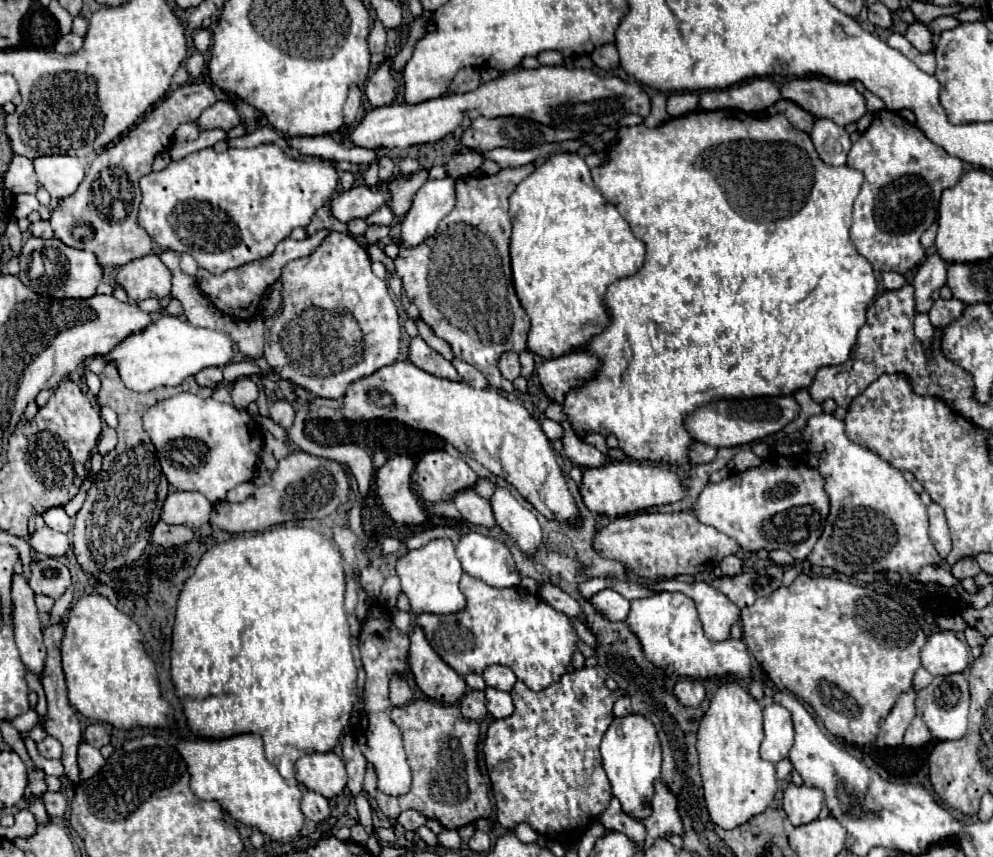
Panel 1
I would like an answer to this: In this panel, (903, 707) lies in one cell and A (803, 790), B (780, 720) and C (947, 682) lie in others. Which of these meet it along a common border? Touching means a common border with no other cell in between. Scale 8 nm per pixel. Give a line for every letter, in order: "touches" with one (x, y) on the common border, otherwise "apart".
A: apart
B: apart
C: touches (914, 704)

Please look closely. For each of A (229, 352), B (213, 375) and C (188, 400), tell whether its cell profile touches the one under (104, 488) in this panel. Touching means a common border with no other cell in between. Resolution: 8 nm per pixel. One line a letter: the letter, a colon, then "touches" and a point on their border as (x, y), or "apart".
A: touches (143, 391)
B: touches (200, 384)
C: touches (149, 435)

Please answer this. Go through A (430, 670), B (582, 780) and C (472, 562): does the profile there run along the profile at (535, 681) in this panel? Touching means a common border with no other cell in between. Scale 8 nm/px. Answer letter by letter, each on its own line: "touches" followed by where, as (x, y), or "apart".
A: touches (435, 650)
B: touches (545, 687)
C: touches (487, 582)

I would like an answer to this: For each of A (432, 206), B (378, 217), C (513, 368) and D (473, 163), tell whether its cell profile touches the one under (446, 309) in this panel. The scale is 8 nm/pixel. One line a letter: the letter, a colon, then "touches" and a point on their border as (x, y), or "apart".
A: touches (439, 221)
B: apart
C: touches (499, 367)
D: touches (464, 176)

